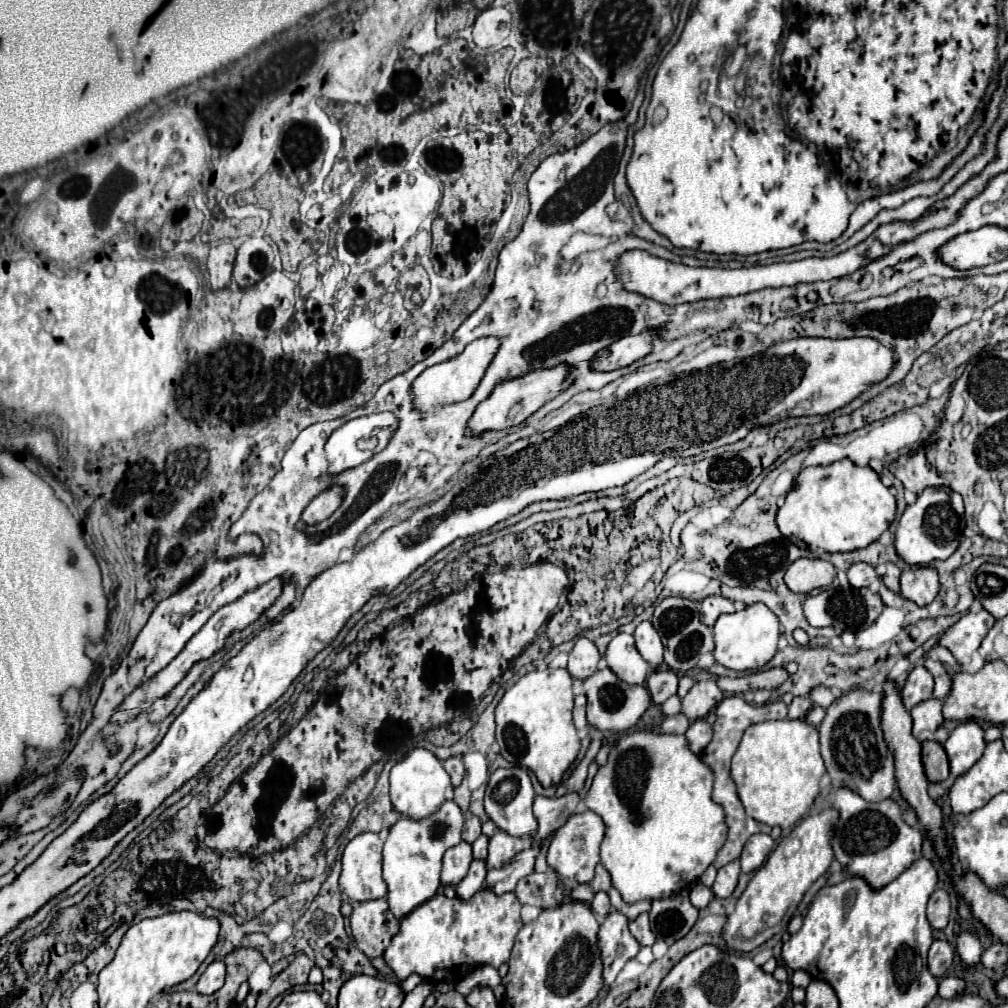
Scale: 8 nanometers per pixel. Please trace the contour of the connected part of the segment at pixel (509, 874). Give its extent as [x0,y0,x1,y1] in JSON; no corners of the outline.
[484,848,538,896]

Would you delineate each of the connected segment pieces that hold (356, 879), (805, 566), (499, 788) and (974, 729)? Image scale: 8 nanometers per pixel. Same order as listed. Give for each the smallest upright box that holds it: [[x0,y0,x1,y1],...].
[[340,832,388,902],[786,558,836,594],[484,768,536,836],[944,722,984,778]]

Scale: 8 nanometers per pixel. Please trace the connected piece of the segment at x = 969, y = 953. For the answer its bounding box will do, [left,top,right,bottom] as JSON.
[956,932,982,966]

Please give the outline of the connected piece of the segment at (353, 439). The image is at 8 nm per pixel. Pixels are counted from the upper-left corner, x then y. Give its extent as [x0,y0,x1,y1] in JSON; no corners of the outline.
[324,414,394,474]

